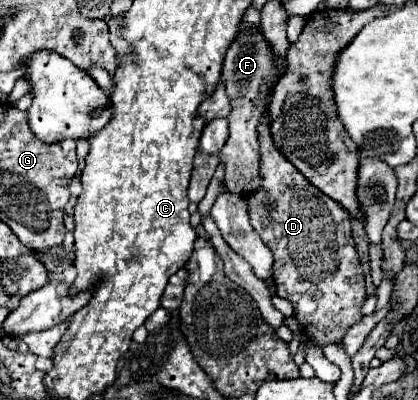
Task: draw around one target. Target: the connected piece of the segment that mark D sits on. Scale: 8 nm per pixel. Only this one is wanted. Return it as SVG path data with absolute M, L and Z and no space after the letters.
M267 115L261 117L259 125L259 143L261 143L261 177L263 177L263 195L267 195L267 205L263 205L261 197L249 199L249 215L253 229L261 235L263 243L271 249L275 257L273 265L273 279L277 295L293 303L295 319L305 335L317 343L319 347L339 343L351 325L363 319L361 305L367 299L365 291L365 277L361 271L361 263L355 251L355 243L351 237L349 213L343 213L343 207L337 205L331 197L323 195L315 185L311 185L273 145L269 133Z

